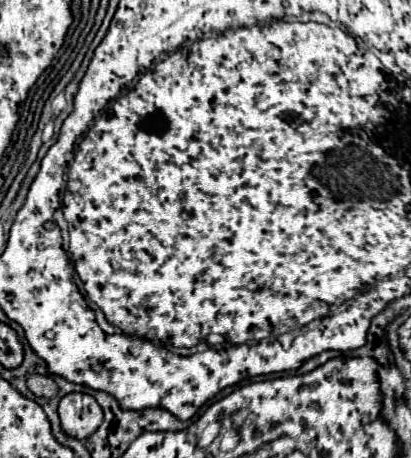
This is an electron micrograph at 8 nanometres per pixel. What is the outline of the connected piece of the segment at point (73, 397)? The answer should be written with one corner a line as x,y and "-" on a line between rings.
70,393
58,405
64,433
86,441
102,421
102,409
88,393

